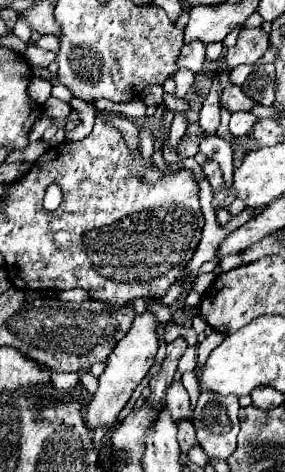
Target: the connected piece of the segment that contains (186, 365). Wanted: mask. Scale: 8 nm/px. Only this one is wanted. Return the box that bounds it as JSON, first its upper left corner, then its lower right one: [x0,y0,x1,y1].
[178,347,196,373]

